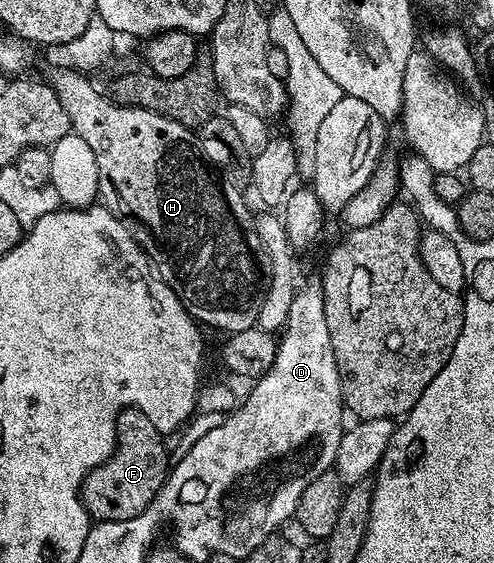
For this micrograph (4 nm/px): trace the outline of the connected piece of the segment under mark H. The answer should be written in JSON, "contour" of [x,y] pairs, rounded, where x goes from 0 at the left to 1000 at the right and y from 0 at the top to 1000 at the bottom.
{"contour":[[[140,115],[113,121],[97,135],[97,146],[113,165],[113,172],[121,172],[121,187],[130,187],[130,201],[138,201],[144,234],[166,243],[178,254],[180,263],[186,265],[194,293],[200,297],[200,341],[231,339],[233,350],[304,409],[287,412],[281,409],[275,423],[287,433],[287,442],[296,448],[312,480],[320,483],[320,490],[368,529],[368,538],[377,544],[377,554],[403,575],[415,577],[419,583],[423,583],[421,579],[435,581],[441,588],[457,588],[455,591],[498,588],[502,583],[516,579],[526,549],[534,542],[540,497],[536,494],[522,496],[522,467],[514,462],[514,453],[524,453],[524,456],[536,455],[538,444],[518,414],[518,407],[510,400],[490,403],[488,393],[474,384],[472,371],[457,362],[457,350],[462,352],[462,346],[453,337],[453,320],[441,297],[417,277],[417,266],[409,261],[409,252],[401,247],[399,238],[387,227],[364,222],[354,211],[342,211],[324,201],[308,201],[289,190],[243,188],[241,183],[231,181],[221,169],[209,165],[200,156],[198,163],[190,156],[190,147],[182,142],[182,137],[176,137],[168,128]]]}

